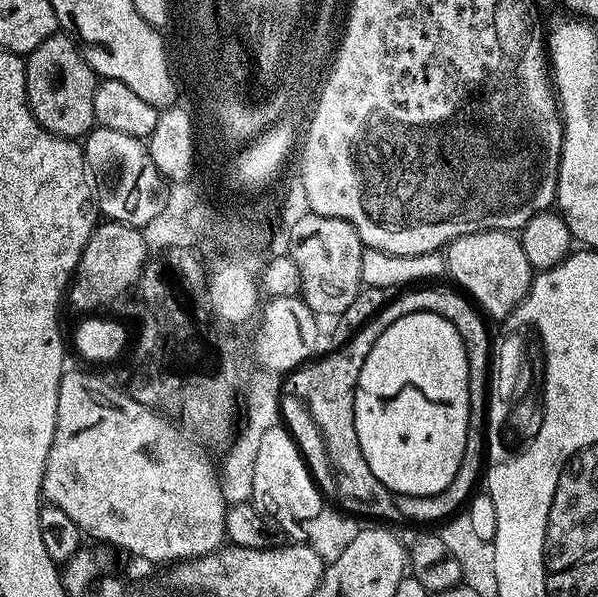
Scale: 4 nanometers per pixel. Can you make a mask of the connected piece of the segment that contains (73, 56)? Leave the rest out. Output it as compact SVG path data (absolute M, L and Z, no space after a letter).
M63 32L52 34L27 55L24 64L28 107L42 128L62 138L80 140L96 126L94 92L98 76L81 54L79 45Z

